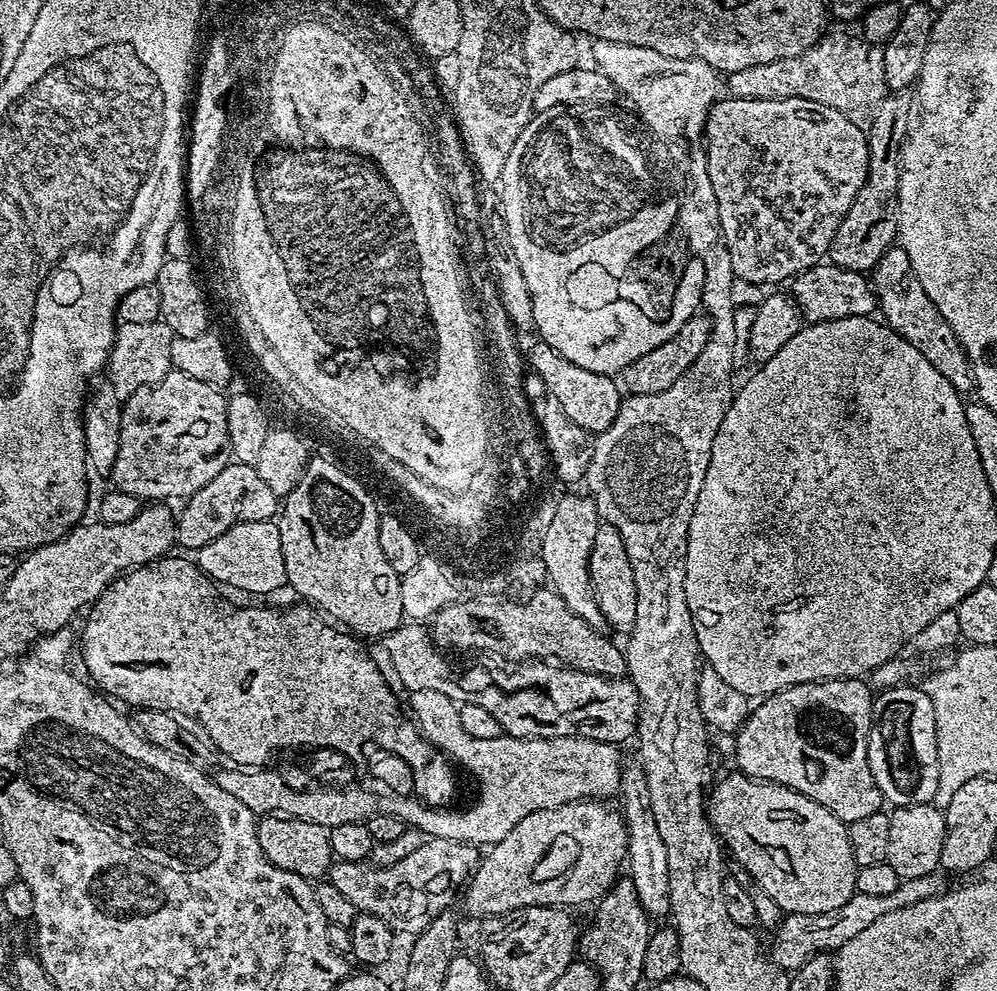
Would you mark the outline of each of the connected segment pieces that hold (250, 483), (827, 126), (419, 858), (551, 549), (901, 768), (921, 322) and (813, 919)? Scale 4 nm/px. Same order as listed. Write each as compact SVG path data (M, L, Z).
M229 462L211 482L206 482L202 490L183 501L184 509L175 513L176 544L195 550L214 542L221 534L226 534L230 526L238 522L262 522L271 520L278 512L278 498L274 490L258 474L255 466Z
M721 98L716 101L716 105L708 115L708 121L704 127L704 143L708 149L710 186L716 199L714 215L722 226L726 250L730 250L730 262L734 266L737 281L744 283L745 280L748 284L780 286L783 280L791 281L799 272L810 270L827 257L830 242L834 242L834 234L838 234L838 226L842 226L842 218L846 218L846 210L854 206L854 198L858 198L858 190L862 190L868 177L868 138L861 125L850 122L846 114L830 106L822 106L822 102L810 102L806 98L782 98L781 100Z
M428 838L422 846L418 846L418 850L414 850L414 854L406 854L402 862L394 862L394 866L389 868L369 866L364 862L336 860L329 868L326 878L349 902L354 904L357 913L365 912L374 914L374 918L382 918L382 922L389 924L397 934L403 932L419 934L422 930L426 930L426 926L430 926L430 922L434 922L434 918L438 918L438 914L447 912L453 907L451 904L456 891L459 893L468 884L481 857L481 849L475 844L454 842L450 838Z
M561 495L554 517L543 538L542 556L547 581L552 590L566 602L569 610L578 614L578 618L585 620L591 628L600 630L605 627L606 621L593 588L589 572L589 556L602 520L595 501L587 495L584 496Z
M923 687L885 688L873 699L868 761L874 782L878 782L889 805L901 808L936 800L940 777L938 734L934 702L930 702Z
M893 246L880 259L874 272L874 291L878 297L878 312L883 323L906 338L906 342L910 342L910 346L914 346L918 354L925 356L934 370L938 370L938 374L942 374L942 378L946 378L946 382L950 382L950 386L954 386L957 392L971 393L974 385L966 354L958 338L954 338L954 330L950 330L946 318L942 318L938 306L930 302L930 294L922 290L922 282L918 282L918 274L914 274L914 266L910 266L910 258L904 248Z
M939 871L923 876L922 878L910 878L901 880L898 890L894 894L871 895L857 892L846 902L846 906L838 906L838 910L826 910L826 914L788 914L780 921L780 927L775 929L770 955L772 960L782 969L795 970L801 968L810 958L821 954L832 954L850 938L862 934L862 930L868 929L873 922L878 922L882 914L890 914L894 910L902 910L906 906L914 906L914 902L922 902L931 896L938 896L945 891L945 877Z

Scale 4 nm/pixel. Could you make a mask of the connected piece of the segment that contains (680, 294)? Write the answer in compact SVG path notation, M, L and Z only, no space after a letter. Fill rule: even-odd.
M561 106L535 113L522 134L518 134L518 142L514 142L510 158L506 158L506 166L498 181L498 195L500 209L506 218L504 230L510 234L512 252L518 257L518 266L522 266L526 290L530 290L530 298L534 302L534 332L540 335L537 337L558 350L562 358L570 358L574 366L594 370L594 374L615 377L636 358L656 347L656 336L620 336L620 328L616 328L616 324L624 326L628 316L650 316L662 324L662 308L658 300L676 300L672 320L683 324L701 307L704 270L703 264L695 258L689 265L680 260L668 260L661 268L656 268L664 256L657 243L671 230L676 215L681 215L682 204L656 185L640 140L633 138L624 144L624 140L620 140L620 132L616 132L621 123L619 119L612 128L608 128L608 119L612 115L609 111L605 116L596 116L596 120L588 120L588 124L584 124L584 120L580 120L580 112L576 112L576 116L568 116L568 112L561 111ZM586 160L590 162L590 168L612 168L614 178L622 184L616 204L602 200L602 186L608 184L602 182L604 178L600 174L584 176L584 172L576 168L576 164L584 164ZM614 206L620 206L620 216L614 216ZM616 218L622 218L620 226L612 224ZM612 286L614 290L618 288L616 302L622 300L622 316L620 312L604 312L604 292L612 292Z

